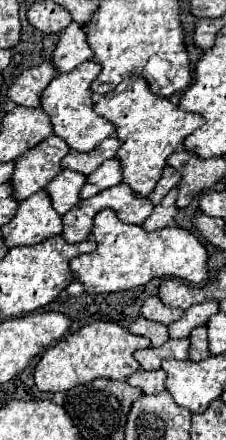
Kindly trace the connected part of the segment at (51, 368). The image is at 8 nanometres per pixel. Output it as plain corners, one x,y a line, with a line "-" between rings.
92,322
64,336
56,346
48,348
34,370
34,382
42,392
68,392
72,386
88,384
98,378
108,380
128,380
130,374
140,370
134,360
134,352
140,348
150,348
152,344
144,336
134,336
116,322

